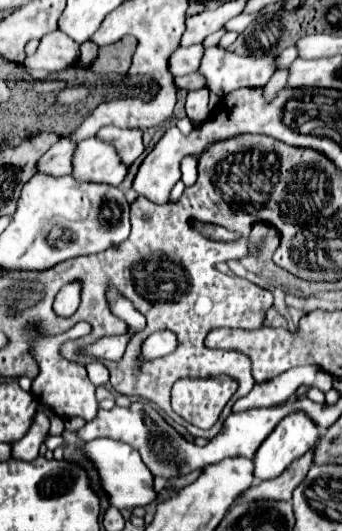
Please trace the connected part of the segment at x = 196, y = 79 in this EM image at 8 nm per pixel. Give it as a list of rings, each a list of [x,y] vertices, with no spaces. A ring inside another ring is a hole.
[[[195,72],[195,74],[187,74],[187,76],[183,76],[183,78],[175,78],[175,84],[177,84],[177,88],[185,88],[185,90],[205,88],[205,78],[201,78],[201,76]]]

